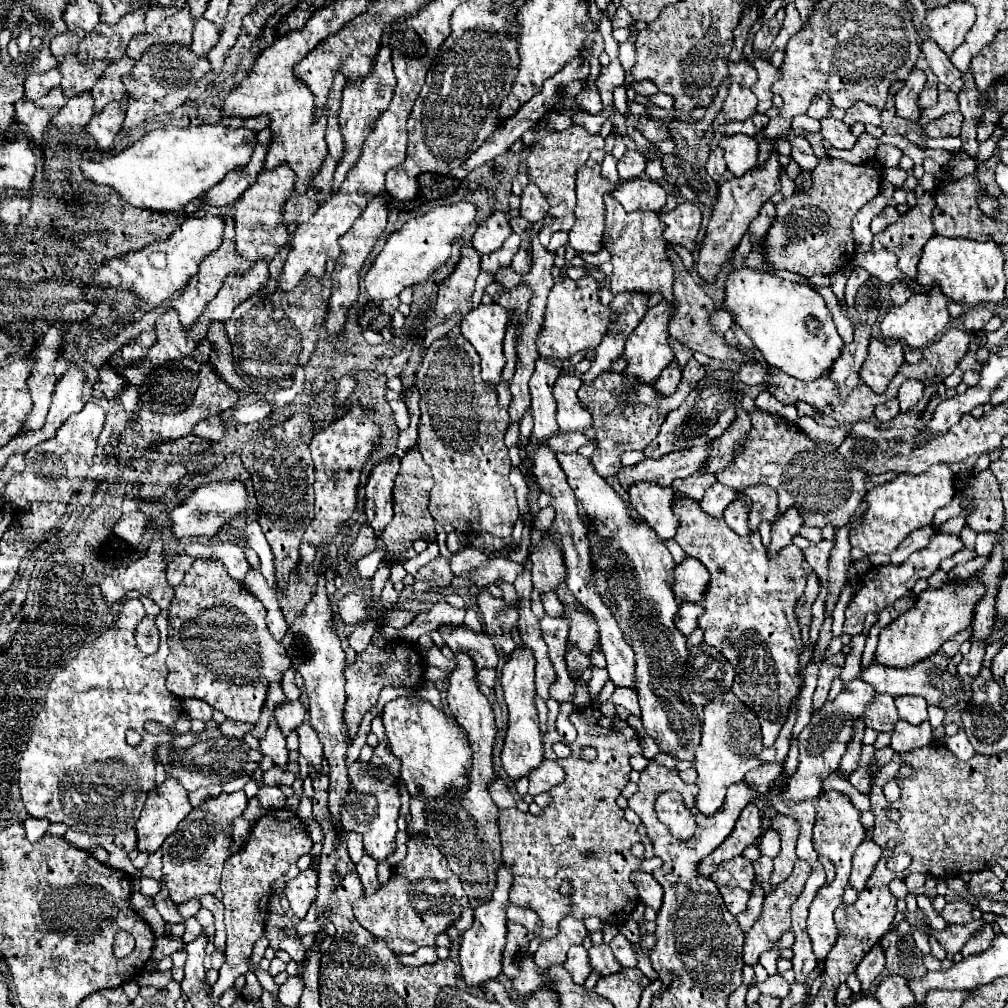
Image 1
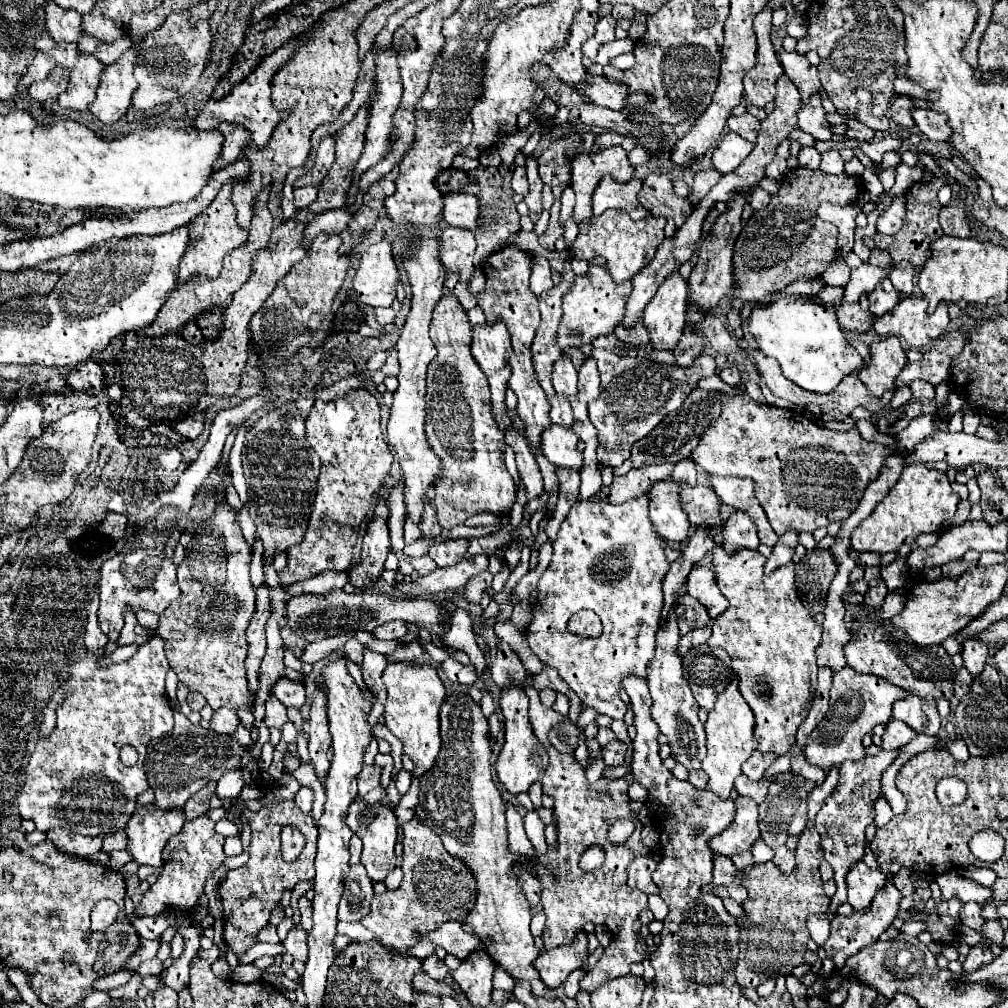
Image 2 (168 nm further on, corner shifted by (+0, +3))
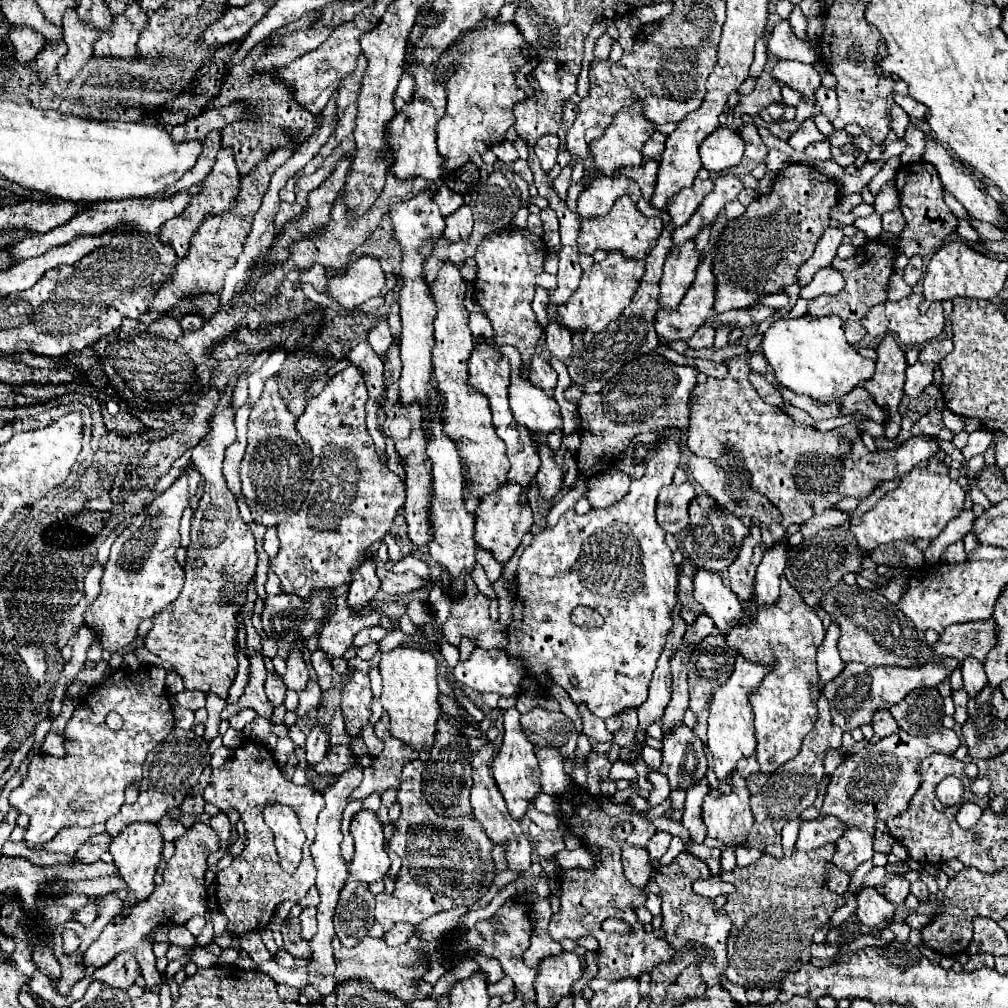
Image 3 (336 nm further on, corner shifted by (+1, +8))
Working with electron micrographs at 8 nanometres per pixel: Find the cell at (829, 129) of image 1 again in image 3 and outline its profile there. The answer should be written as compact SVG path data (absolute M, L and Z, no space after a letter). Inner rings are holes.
M779 60L775 64L775 68L771 70L771 74L775 80L783 80L793 90L803 92L807 102L815 100L813 92L819 88L821 78L813 66L803 64L803 62L795 62L795 60Z

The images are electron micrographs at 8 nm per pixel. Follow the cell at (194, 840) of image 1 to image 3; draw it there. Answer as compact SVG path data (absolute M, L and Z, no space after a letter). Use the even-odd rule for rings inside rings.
M195 824L191 830L187 830L181 838L175 840L175 854L167 862L163 870L163 884L155 888L151 894L151 900L143 900L139 908L131 908L131 916L119 924L119 916L113 918L101 936L83 952L83 966L105 966L109 964L117 954L129 950L135 954L143 978L149 982L145 988L153 988L155 984L161 982L161 974L155 968L155 962L145 962L145 936L157 928L157 926L167 926L167 924L185 924L193 916L207 916L207 892L203 886L203 874L207 870L207 856L211 852L219 850L219 838L207 824Z

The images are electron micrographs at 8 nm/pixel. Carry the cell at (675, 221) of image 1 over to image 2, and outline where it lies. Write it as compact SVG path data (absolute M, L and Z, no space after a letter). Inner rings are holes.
M656 173L644 179L644 205L648 205L648 209L654 209L652 213L656 217L666 217L666 219L672 217L676 229L680 229L694 211L690 199L676 197L672 181L666 175L656 175Z

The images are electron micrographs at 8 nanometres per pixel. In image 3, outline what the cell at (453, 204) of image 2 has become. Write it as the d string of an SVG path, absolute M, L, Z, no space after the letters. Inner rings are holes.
M439 182L437 192L433 194L433 202L439 206L439 212L443 216L449 216L451 212L455 212L457 208L461 208L465 204L465 198L457 192L453 192L449 186L445 186L443 182Z

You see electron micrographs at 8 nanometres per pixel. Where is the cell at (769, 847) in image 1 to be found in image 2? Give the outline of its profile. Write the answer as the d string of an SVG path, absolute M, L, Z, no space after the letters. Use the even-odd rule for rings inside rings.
M758 839L752 847L752 855L754 855L756 863L764 863L764 861L770 861L774 857L774 851L762 839Z

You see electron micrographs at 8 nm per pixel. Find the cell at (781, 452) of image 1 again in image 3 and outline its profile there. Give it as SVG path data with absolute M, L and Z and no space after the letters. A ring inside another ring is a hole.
M731 358L727 368L729 368L729 374L725 378L721 378L721 380L707 378L705 384L695 386L693 394L699 398L691 406L691 420L689 420L689 428L687 428L687 448L697 456L717 460L723 452L723 438L731 440L733 450L737 452L737 458L751 472L753 490L767 496L781 510L785 528L791 524L807 522L815 514L821 514L823 510L833 508L843 498L853 496L853 498L863 500L873 492L877 482L899 478L899 476L907 474L911 468L915 468L915 464L927 464L929 458L939 452L939 446L933 440L929 440L927 436L915 436L909 442L903 442L903 446L899 446L897 450L881 450L879 448L873 454L865 448L857 424L847 424L843 428L835 428L835 430L825 432L825 434L819 430L813 430L809 426L799 426L787 414L783 414L779 408L775 408L759 398L759 394L755 392L755 388L751 386L751 382L747 378L749 364L745 358ZM841 436L847 436L853 442L851 452L847 456L839 454L839 438Z

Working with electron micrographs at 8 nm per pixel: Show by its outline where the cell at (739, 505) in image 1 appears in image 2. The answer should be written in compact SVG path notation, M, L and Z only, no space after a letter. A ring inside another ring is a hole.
M742 511L730 513L730 517L726 519L720 533L724 539L724 549L728 549L730 553L734 553L736 549L742 549L742 547L756 549L760 543L754 523Z

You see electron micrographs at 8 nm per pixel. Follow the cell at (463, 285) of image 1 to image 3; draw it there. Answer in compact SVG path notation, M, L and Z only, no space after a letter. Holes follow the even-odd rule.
M463 204L463 208L455 210L451 216L445 216L445 238L449 242L459 242L459 240L467 240L473 228L473 216L471 216L471 208L467 204Z

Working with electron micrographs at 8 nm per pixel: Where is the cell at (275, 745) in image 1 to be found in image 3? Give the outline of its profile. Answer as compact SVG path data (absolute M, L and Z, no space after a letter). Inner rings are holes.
M263 654L263 660L265 660L265 668L267 668L267 678L265 678L265 694L267 698L271 700L273 706L281 706L283 704L283 698L285 698L285 690L287 686L283 684L283 678L277 676L275 668L273 668L273 662L269 656Z

